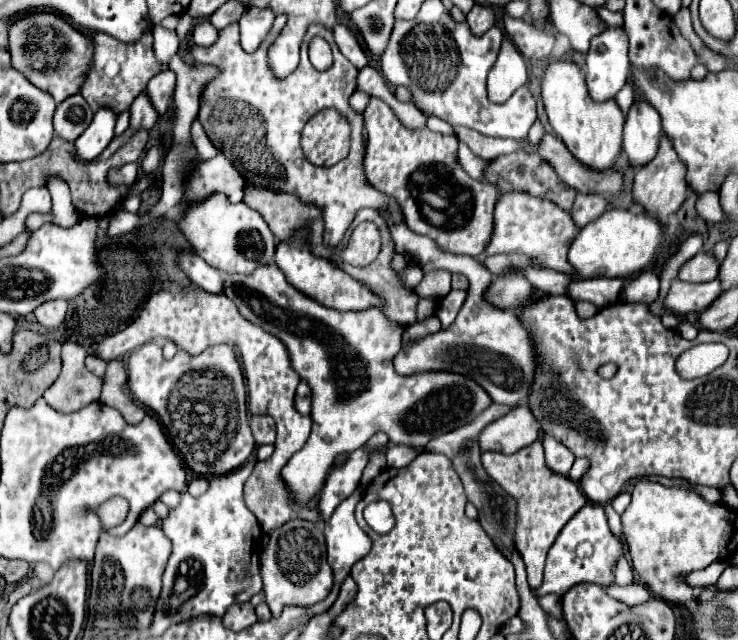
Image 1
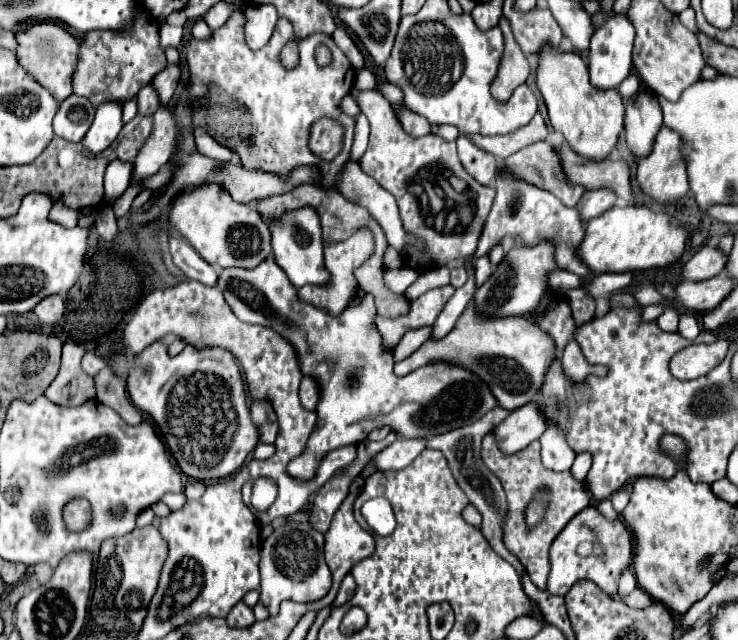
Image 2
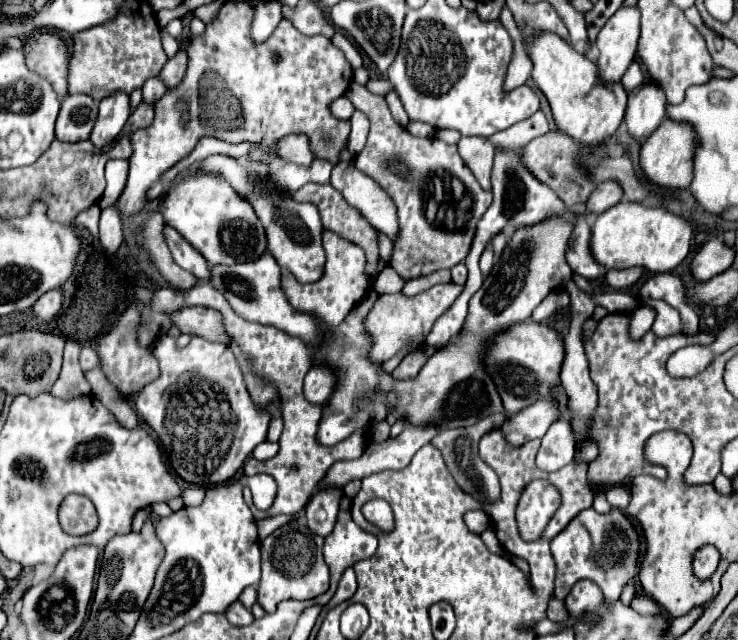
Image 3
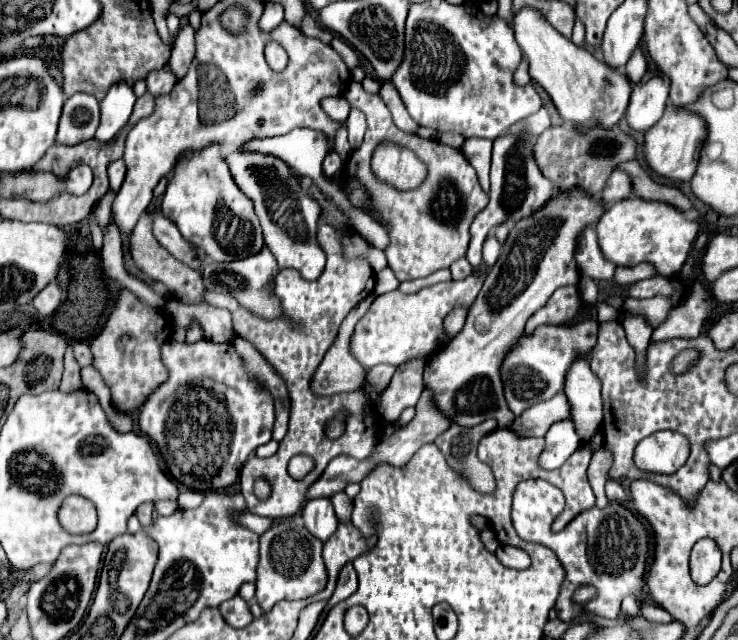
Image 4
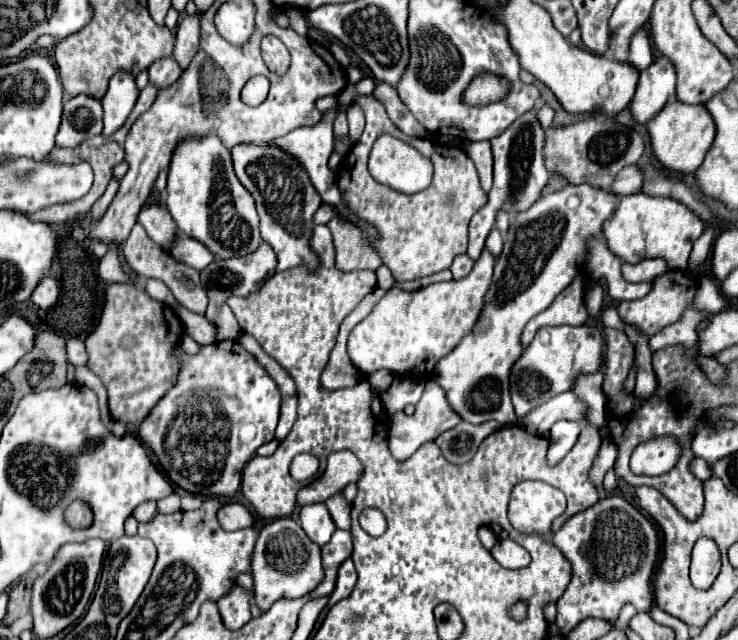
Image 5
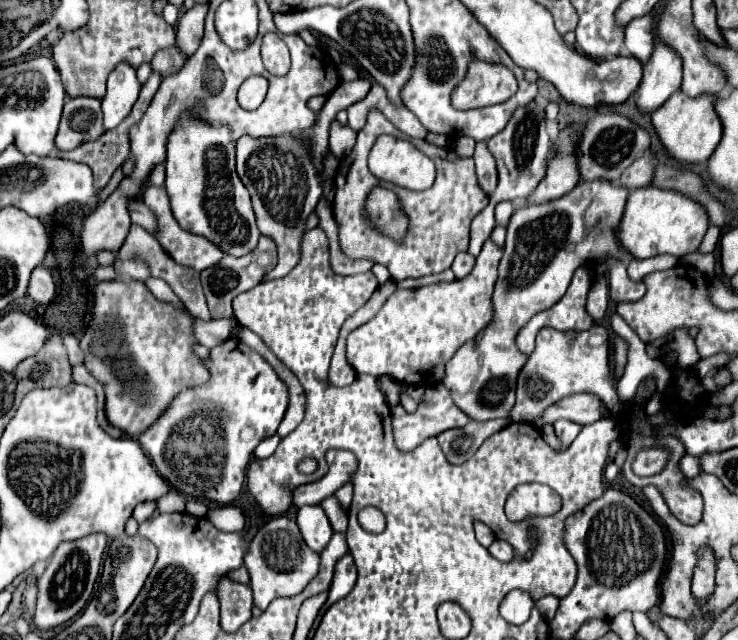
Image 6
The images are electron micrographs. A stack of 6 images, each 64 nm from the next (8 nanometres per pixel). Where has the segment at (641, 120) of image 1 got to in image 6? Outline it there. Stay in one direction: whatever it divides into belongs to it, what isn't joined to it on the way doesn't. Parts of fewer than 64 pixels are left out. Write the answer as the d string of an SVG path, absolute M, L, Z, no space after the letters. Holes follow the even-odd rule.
M658 42L652 58L644 64L644 76L636 90L636 106L644 114L660 108L678 88L682 80L682 60L668 46Z

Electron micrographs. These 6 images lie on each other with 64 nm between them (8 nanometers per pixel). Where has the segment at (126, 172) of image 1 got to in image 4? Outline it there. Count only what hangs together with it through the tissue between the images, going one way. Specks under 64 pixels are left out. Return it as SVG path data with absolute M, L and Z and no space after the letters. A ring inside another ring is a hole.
M114 160L110 166L108 166L108 180L110 180L110 190L116 194L124 182L124 176L126 176L126 164L122 160Z

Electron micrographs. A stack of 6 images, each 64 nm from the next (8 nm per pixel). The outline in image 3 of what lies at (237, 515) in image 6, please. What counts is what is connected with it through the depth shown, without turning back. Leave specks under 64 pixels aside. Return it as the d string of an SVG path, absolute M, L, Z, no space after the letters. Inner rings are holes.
M278 515L274 518L264 518L264 520L256 520L256 526L258 526L258 536L260 540L264 540L264 536L270 536L276 528L280 528L282 524L290 522L293 516L289 515Z

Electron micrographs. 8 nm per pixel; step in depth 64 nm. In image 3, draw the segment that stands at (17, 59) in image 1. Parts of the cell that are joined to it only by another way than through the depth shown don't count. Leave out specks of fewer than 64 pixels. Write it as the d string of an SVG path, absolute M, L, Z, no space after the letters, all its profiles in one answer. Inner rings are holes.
M36 32L22 38L22 52L26 56L28 68L44 76L52 84L54 92L64 98L68 94L66 72L70 64L66 42L54 32Z

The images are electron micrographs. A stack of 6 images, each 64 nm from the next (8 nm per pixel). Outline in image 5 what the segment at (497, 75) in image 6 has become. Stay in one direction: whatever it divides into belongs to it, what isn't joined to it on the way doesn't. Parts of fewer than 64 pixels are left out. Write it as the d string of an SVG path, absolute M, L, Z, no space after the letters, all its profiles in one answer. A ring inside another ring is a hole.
M484 74L478 76L468 90L464 92L464 100L468 100L468 104L488 104L500 98L500 94L504 94L508 88L506 80L500 80L492 74Z

